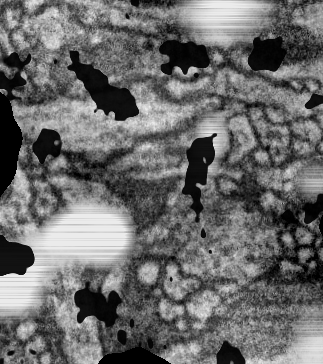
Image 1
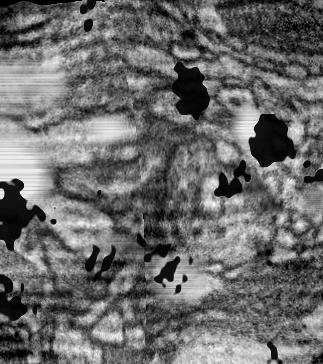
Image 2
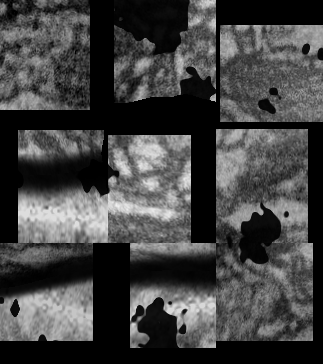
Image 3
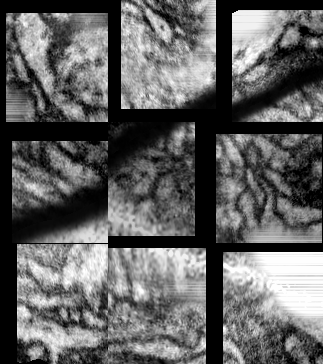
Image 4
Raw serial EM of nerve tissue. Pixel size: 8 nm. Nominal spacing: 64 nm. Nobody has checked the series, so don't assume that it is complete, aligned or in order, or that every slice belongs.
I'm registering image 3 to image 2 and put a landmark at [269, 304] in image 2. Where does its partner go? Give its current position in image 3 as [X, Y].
[270, 175]

